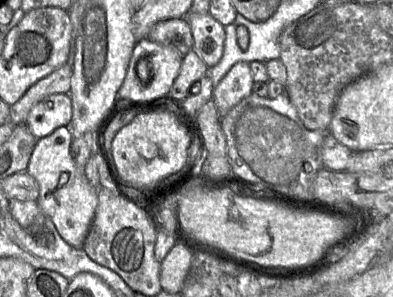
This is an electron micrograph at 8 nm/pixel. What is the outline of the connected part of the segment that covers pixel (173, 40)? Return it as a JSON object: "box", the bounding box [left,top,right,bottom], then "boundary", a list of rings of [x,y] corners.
{"box":[148,17,193,56],"boundary":[[[186,17],[158,21],[149,31],[148,38],[160,44],[174,46],[183,56],[193,48],[193,36]]]}

